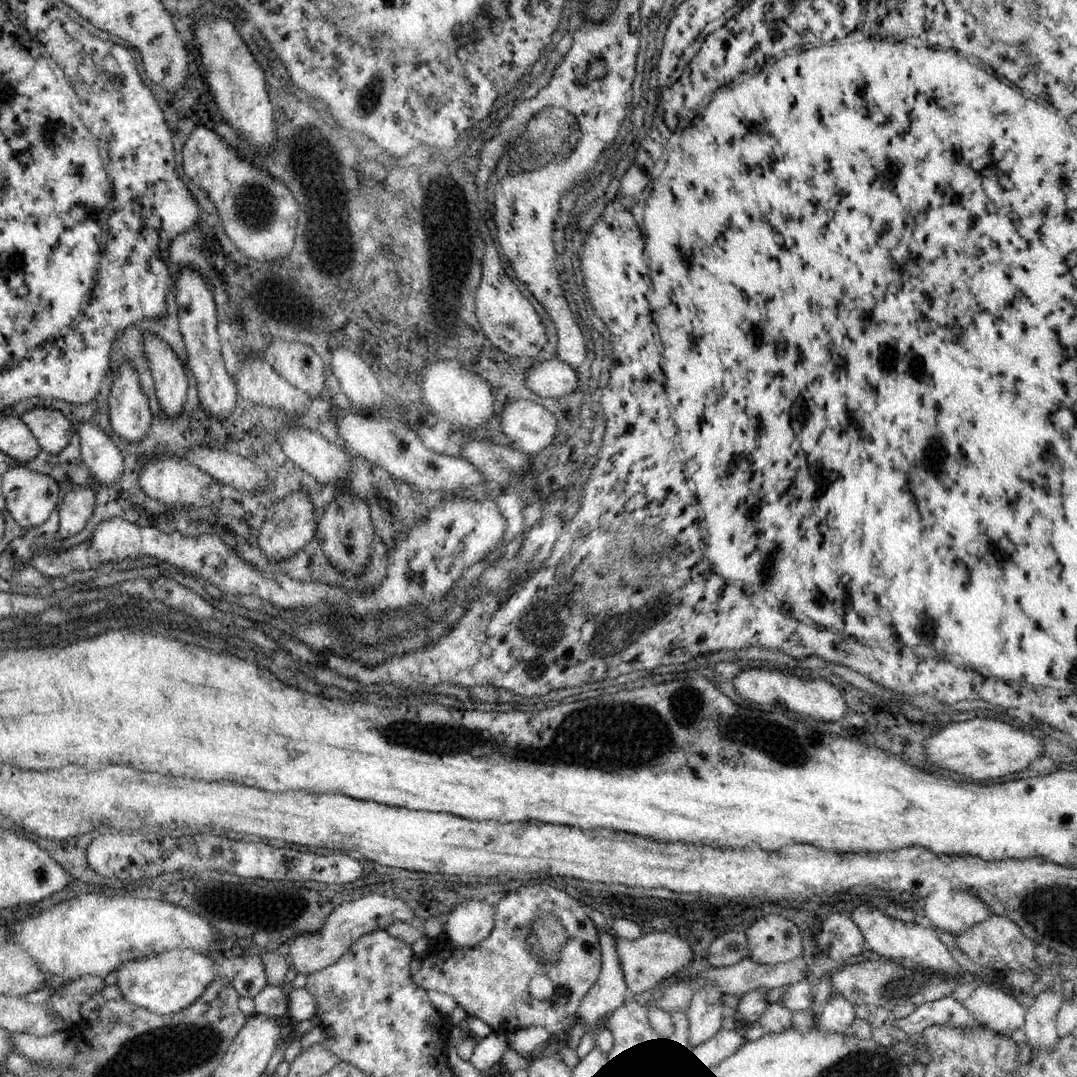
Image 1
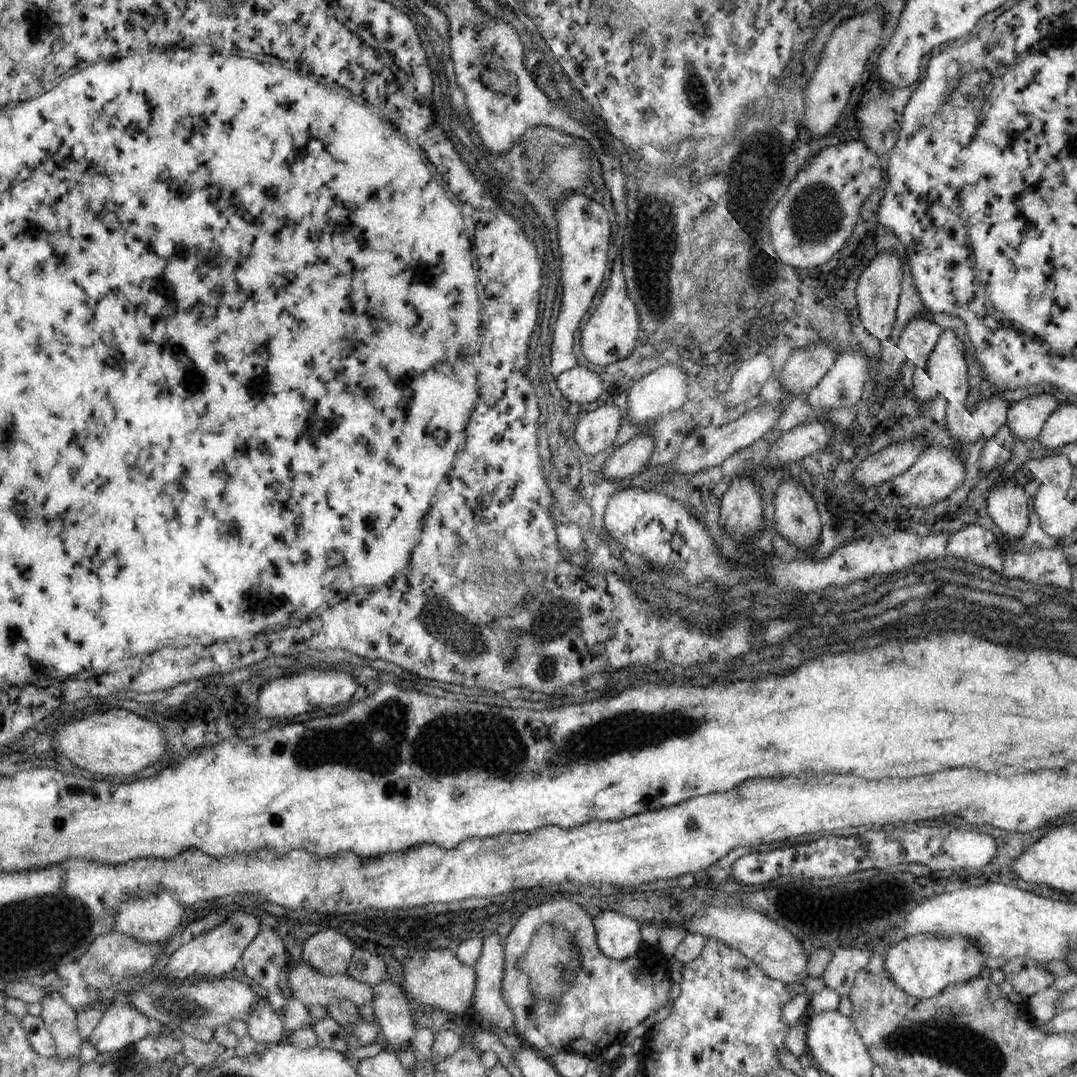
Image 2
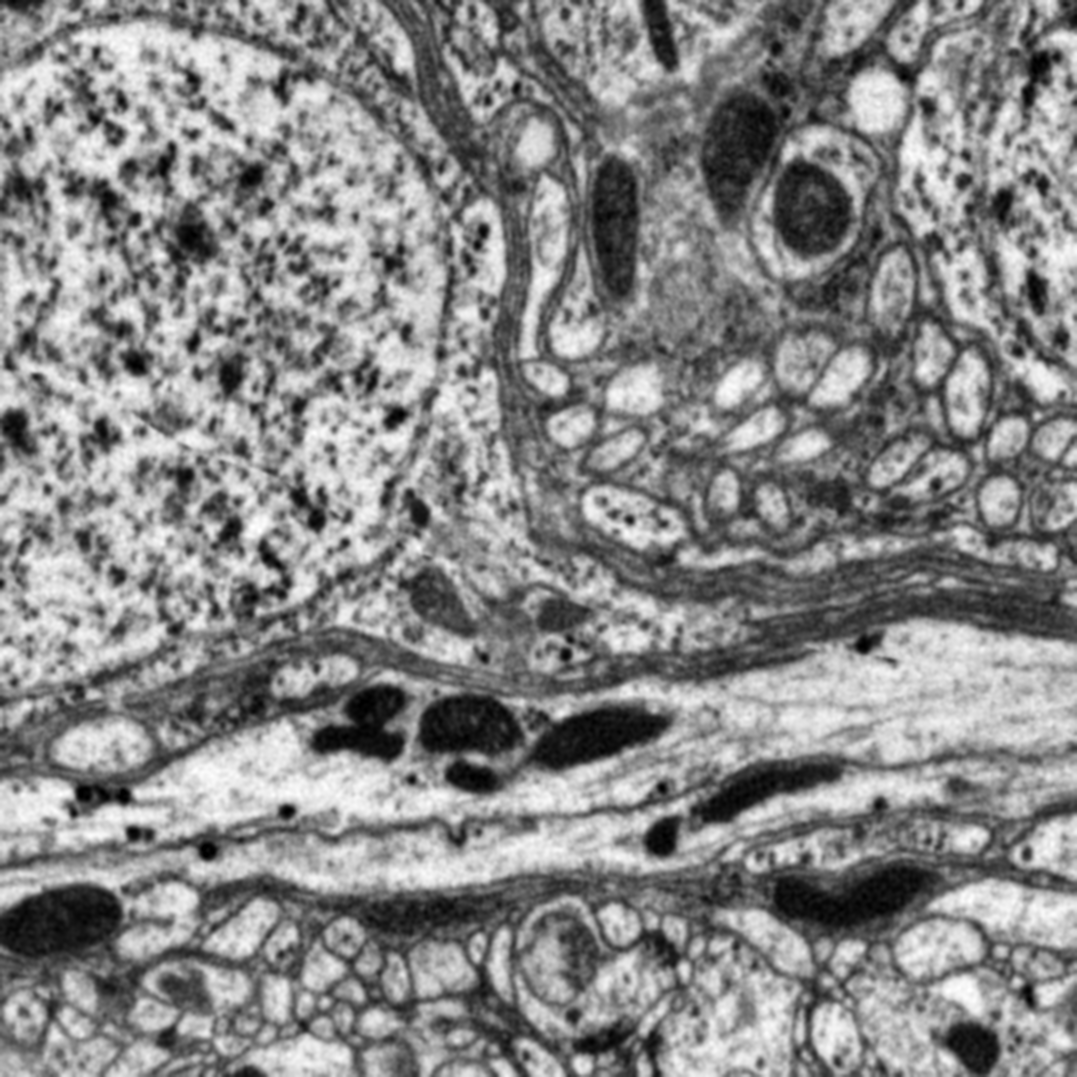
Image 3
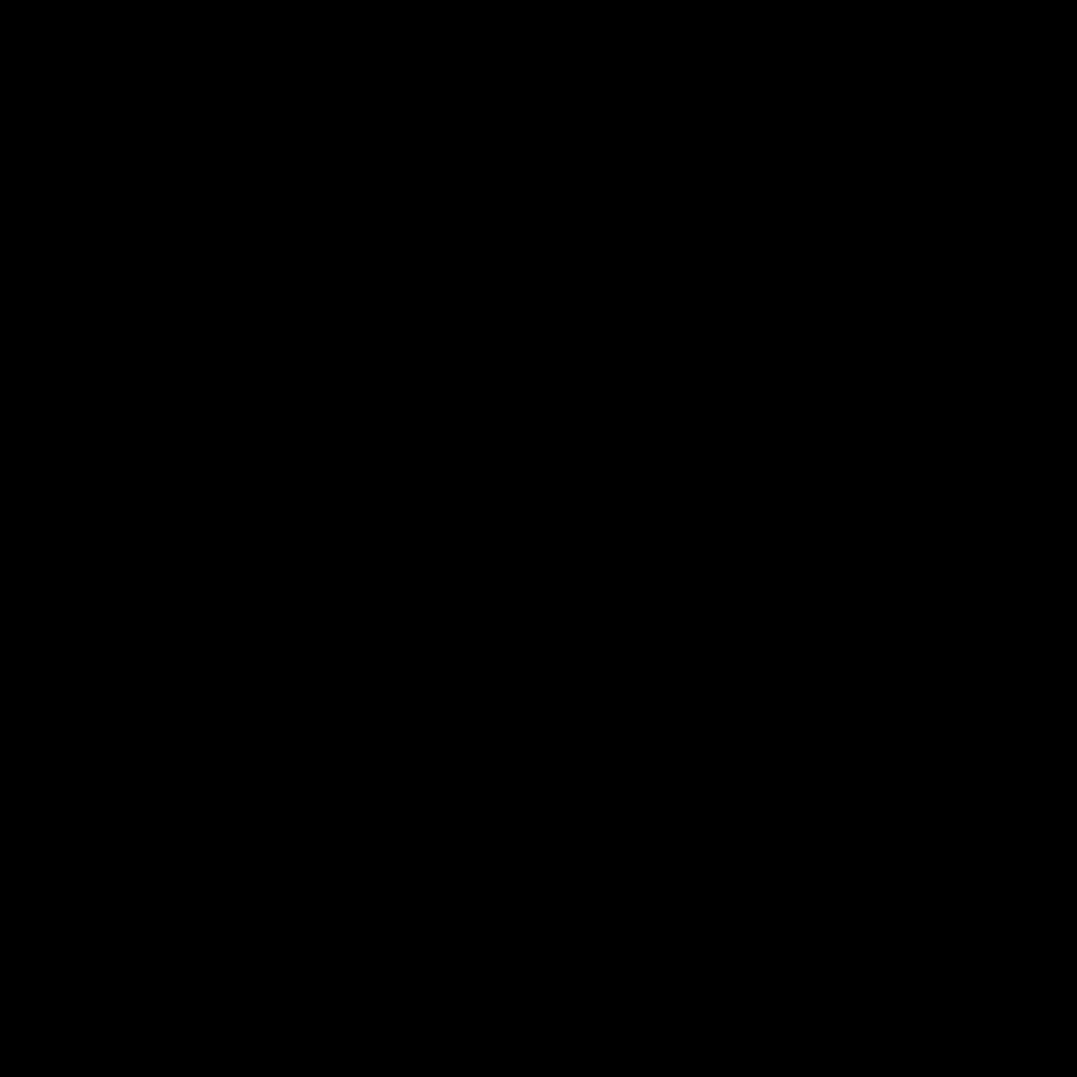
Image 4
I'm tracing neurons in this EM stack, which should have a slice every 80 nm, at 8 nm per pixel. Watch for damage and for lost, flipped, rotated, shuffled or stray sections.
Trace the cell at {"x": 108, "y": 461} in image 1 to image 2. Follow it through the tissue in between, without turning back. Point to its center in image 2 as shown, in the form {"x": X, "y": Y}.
{"x": 991, "y": 413}

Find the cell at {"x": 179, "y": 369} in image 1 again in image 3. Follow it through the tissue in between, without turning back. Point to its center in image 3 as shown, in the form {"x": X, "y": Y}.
{"x": 934, "y": 353}

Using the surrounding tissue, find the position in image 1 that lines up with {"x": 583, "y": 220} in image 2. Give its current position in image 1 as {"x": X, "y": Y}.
{"x": 520, "y": 200}

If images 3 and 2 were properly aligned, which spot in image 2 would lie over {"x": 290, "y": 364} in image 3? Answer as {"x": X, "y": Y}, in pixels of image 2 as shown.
{"x": 324, "y": 382}

